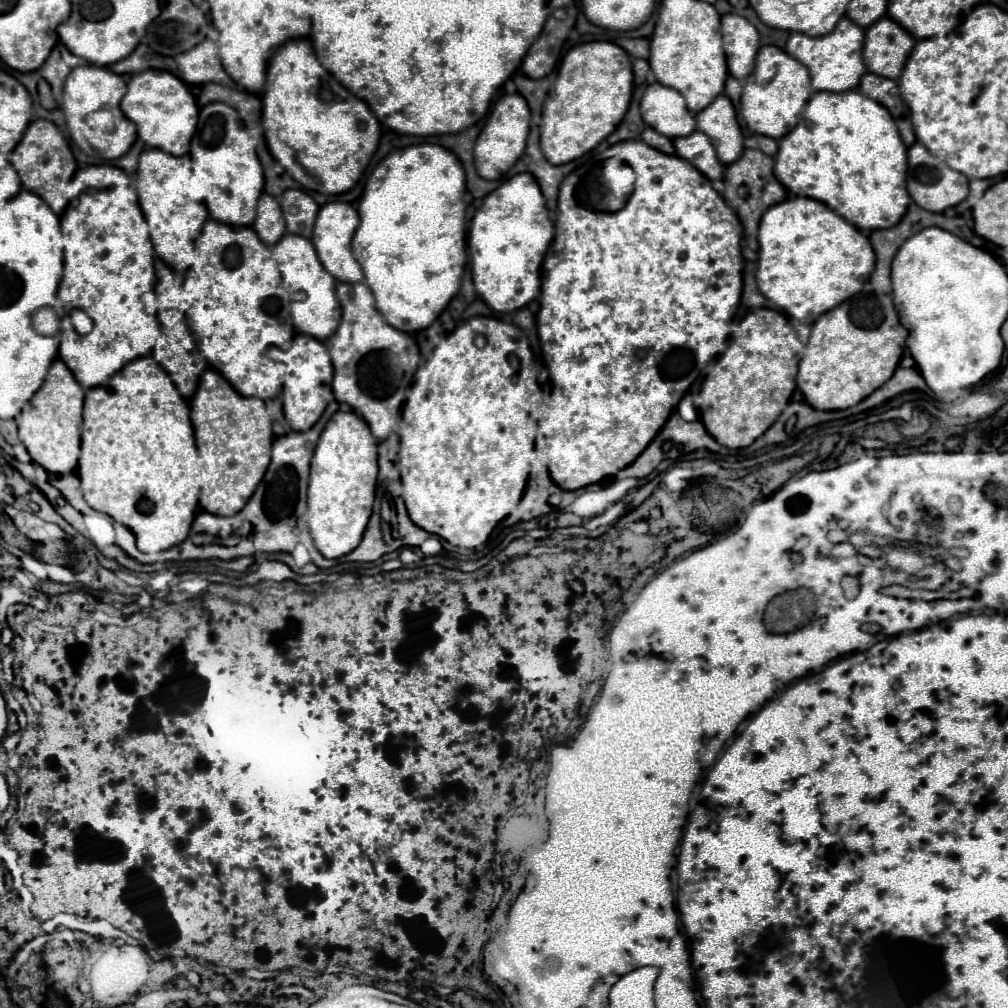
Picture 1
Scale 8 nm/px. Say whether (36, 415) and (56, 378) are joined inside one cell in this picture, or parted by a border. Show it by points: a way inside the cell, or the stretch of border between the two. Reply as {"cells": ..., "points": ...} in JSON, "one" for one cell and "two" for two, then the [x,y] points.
{"cells":"one","points":[[49,399]]}

